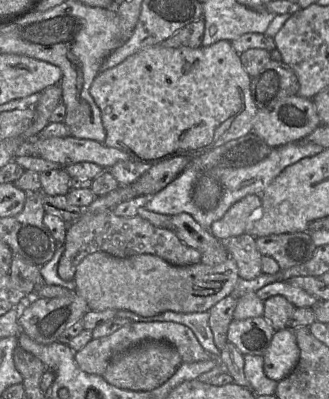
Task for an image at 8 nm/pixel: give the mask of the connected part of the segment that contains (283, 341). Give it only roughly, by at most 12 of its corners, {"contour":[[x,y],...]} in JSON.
{"contour":[[293,329],[275,331],[263,355],[265,375],[277,382],[297,365]]}

